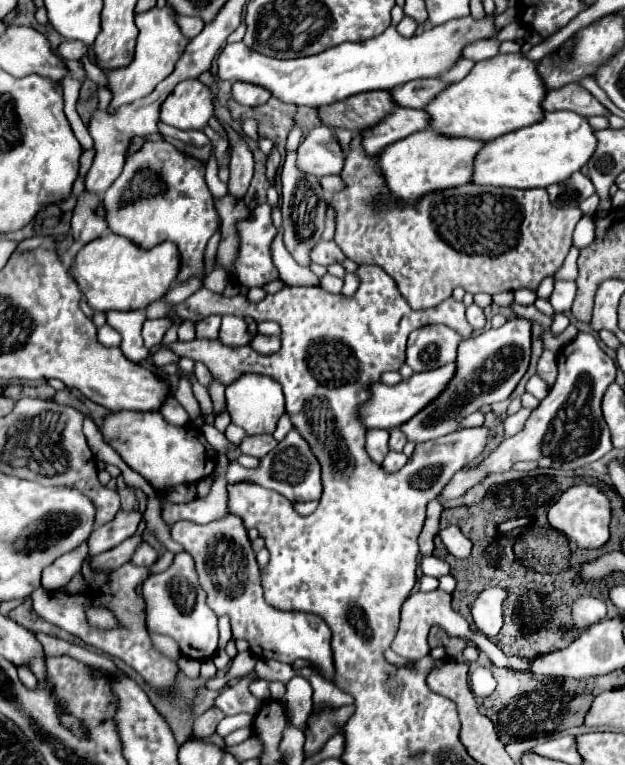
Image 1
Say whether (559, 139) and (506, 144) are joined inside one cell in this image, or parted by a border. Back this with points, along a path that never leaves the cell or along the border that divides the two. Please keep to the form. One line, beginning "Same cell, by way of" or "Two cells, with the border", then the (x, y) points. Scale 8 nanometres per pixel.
Same cell, by way of (522, 142)

